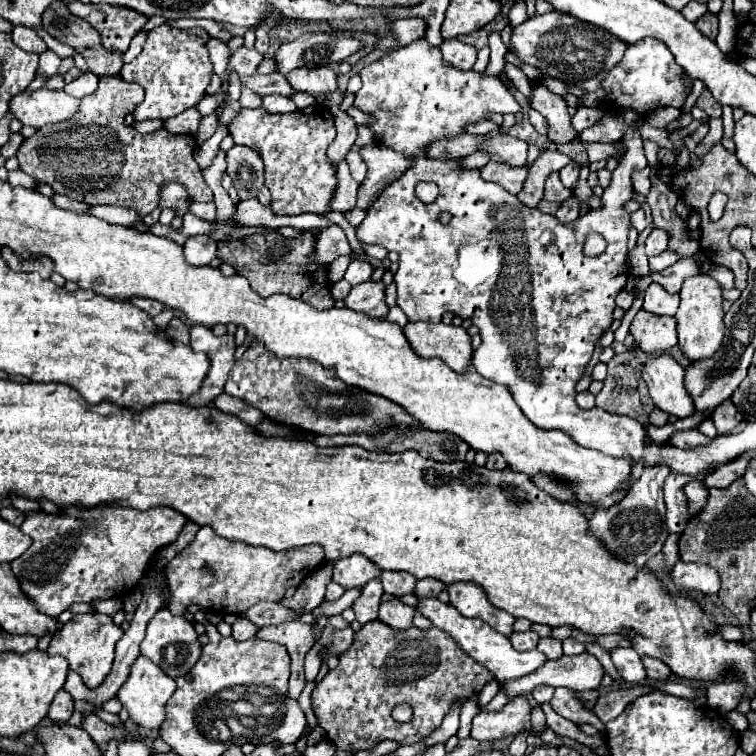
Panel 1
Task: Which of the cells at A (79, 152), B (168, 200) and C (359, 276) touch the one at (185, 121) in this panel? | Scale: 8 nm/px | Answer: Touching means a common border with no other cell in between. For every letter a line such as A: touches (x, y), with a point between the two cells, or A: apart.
A: touches (177, 133)
B: apart
C: apart

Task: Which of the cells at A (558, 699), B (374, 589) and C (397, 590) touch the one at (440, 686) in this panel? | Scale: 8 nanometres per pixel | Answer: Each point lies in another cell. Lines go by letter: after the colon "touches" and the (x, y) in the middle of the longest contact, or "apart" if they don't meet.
A: apart
B: touches (370, 620)
C: apart

